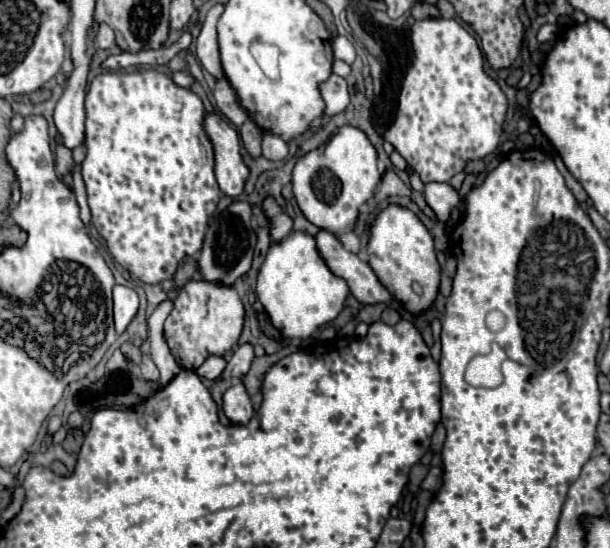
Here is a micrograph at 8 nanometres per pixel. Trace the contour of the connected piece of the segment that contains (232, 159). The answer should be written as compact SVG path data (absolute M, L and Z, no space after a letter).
M205 115L205 131L215 147L215 177L223 195L239 197L249 179L241 157L239 133L217 115Z

